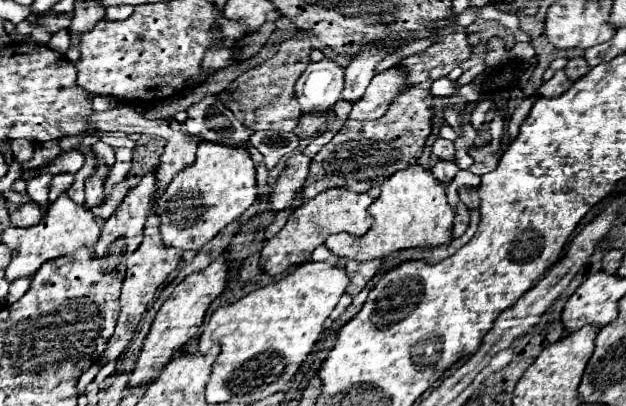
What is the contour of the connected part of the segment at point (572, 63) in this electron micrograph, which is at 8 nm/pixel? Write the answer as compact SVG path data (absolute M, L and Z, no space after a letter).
M576 57L576 59L570 59L568 61L568 65L566 65L566 75L572 79L572 81L576 81L576 79L580 79L584 73L588 73L590 71L590 67L588 67L588 61L584 59L584 57Z

